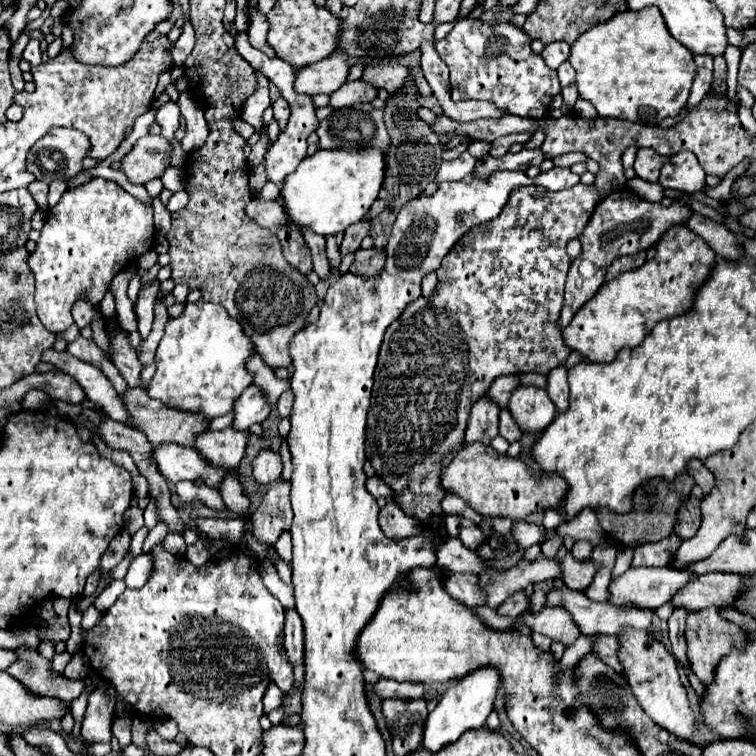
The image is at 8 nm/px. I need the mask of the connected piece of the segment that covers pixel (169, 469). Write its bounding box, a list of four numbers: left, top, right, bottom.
[152,443,226,489]

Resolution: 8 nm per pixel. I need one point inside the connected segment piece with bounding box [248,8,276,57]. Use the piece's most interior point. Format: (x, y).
(258, 28)

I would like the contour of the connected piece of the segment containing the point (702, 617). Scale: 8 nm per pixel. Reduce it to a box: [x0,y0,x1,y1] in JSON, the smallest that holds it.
[686,607,748,685]

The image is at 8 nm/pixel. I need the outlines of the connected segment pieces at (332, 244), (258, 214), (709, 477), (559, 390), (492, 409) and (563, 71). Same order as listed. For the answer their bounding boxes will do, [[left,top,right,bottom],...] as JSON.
[[326,233,342,271],[246,197,286,229],[686,459,714,495],[546,365,568,411],[464,397,500,445],[558,61,574,87]]

